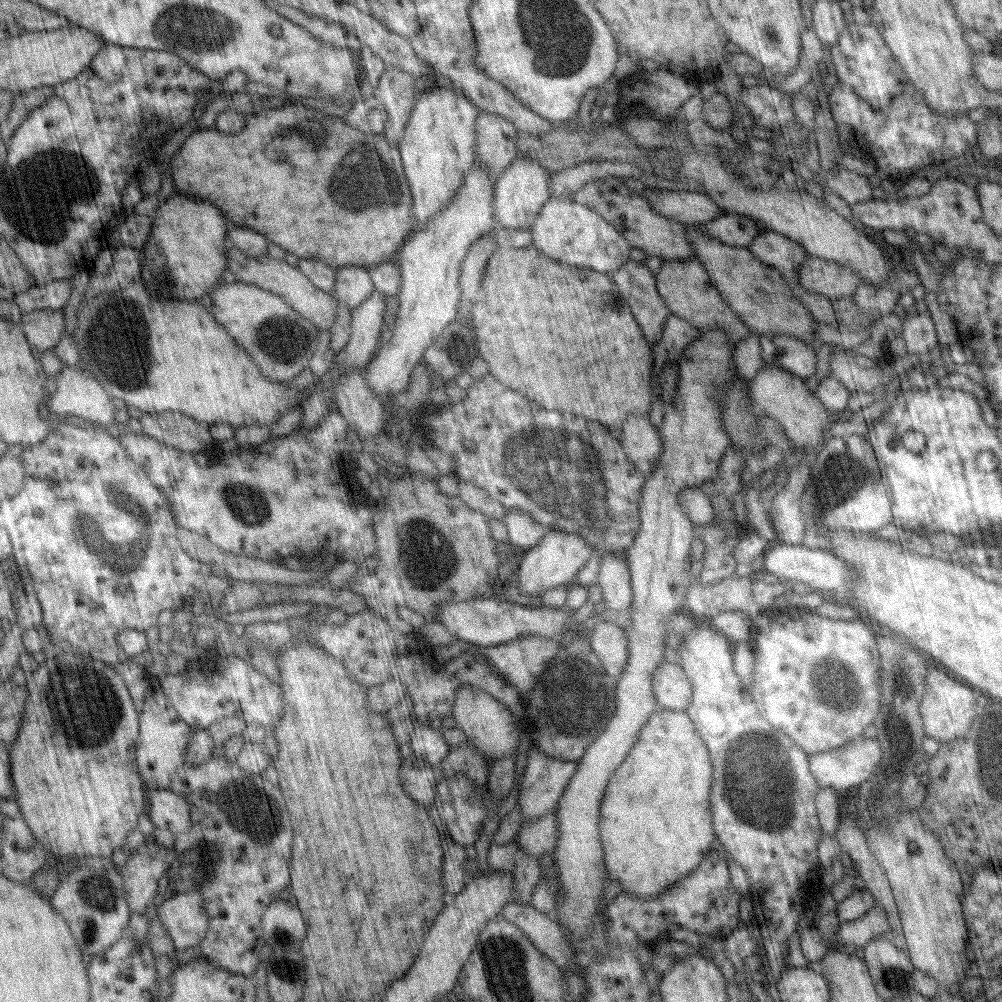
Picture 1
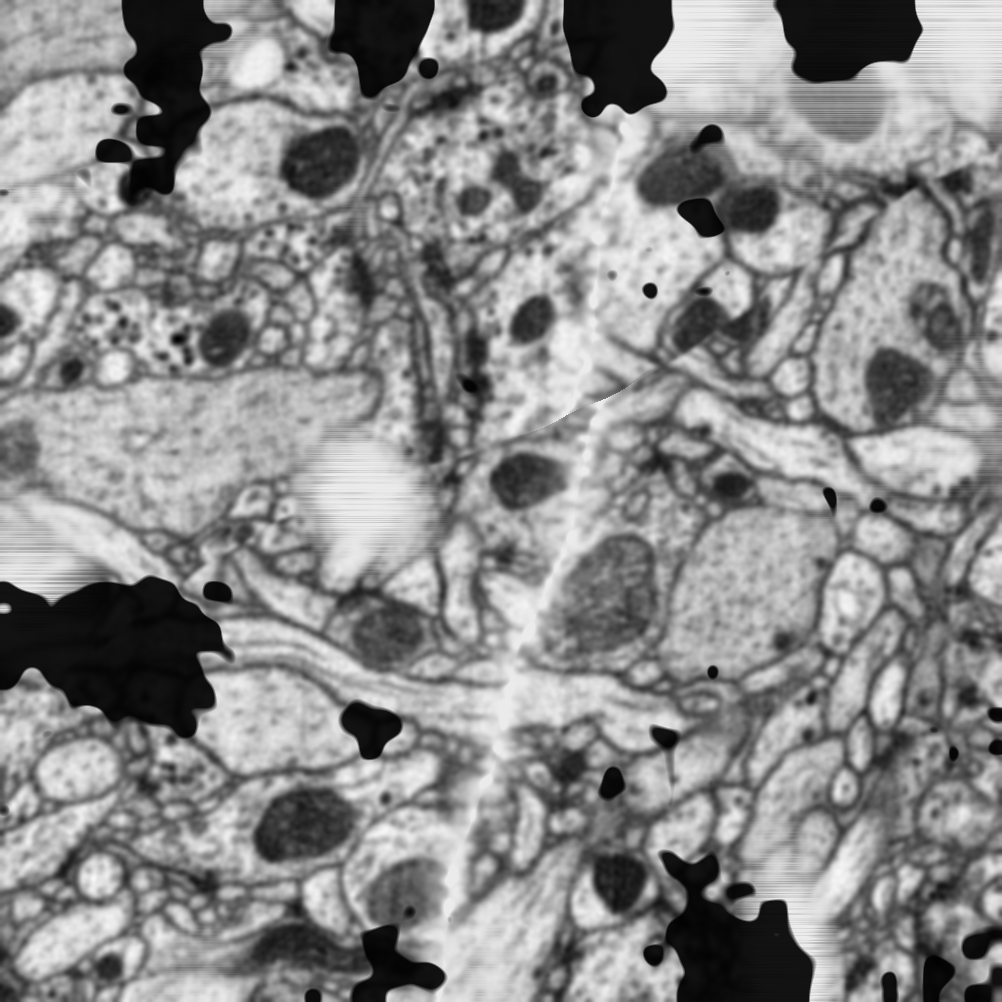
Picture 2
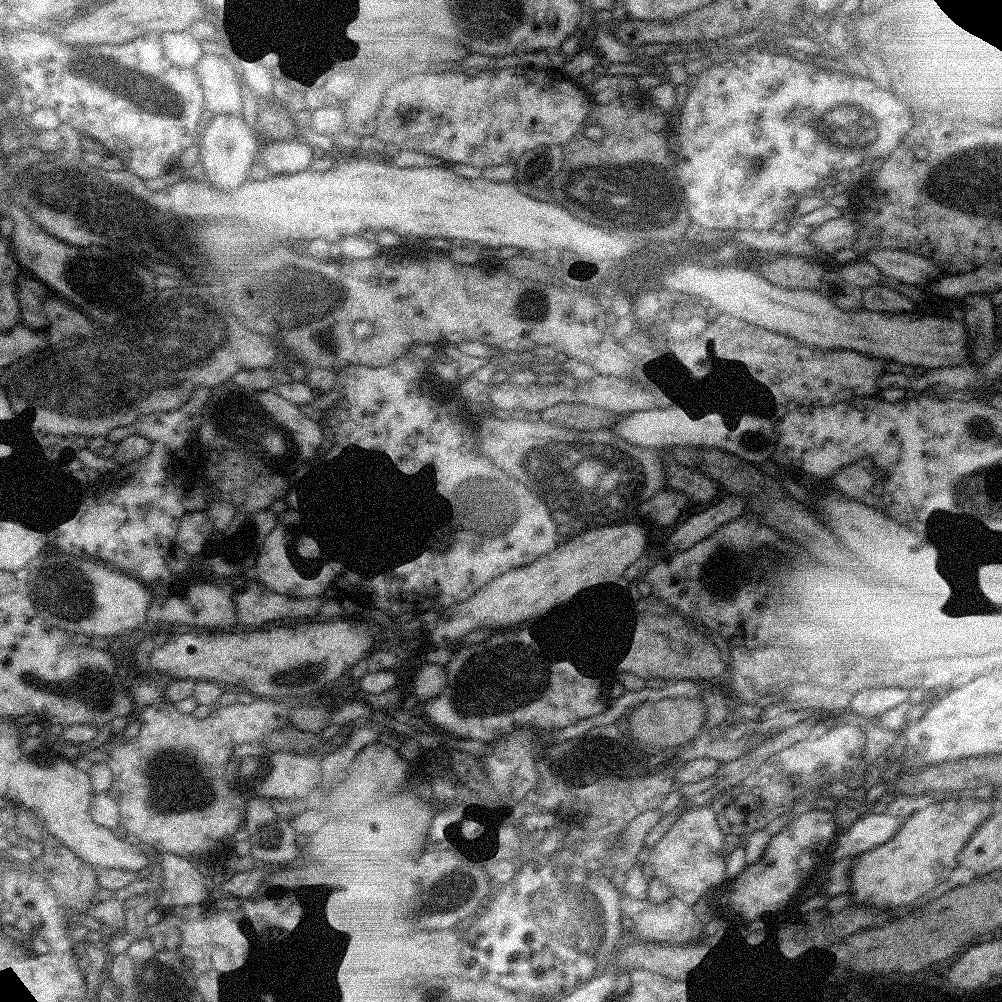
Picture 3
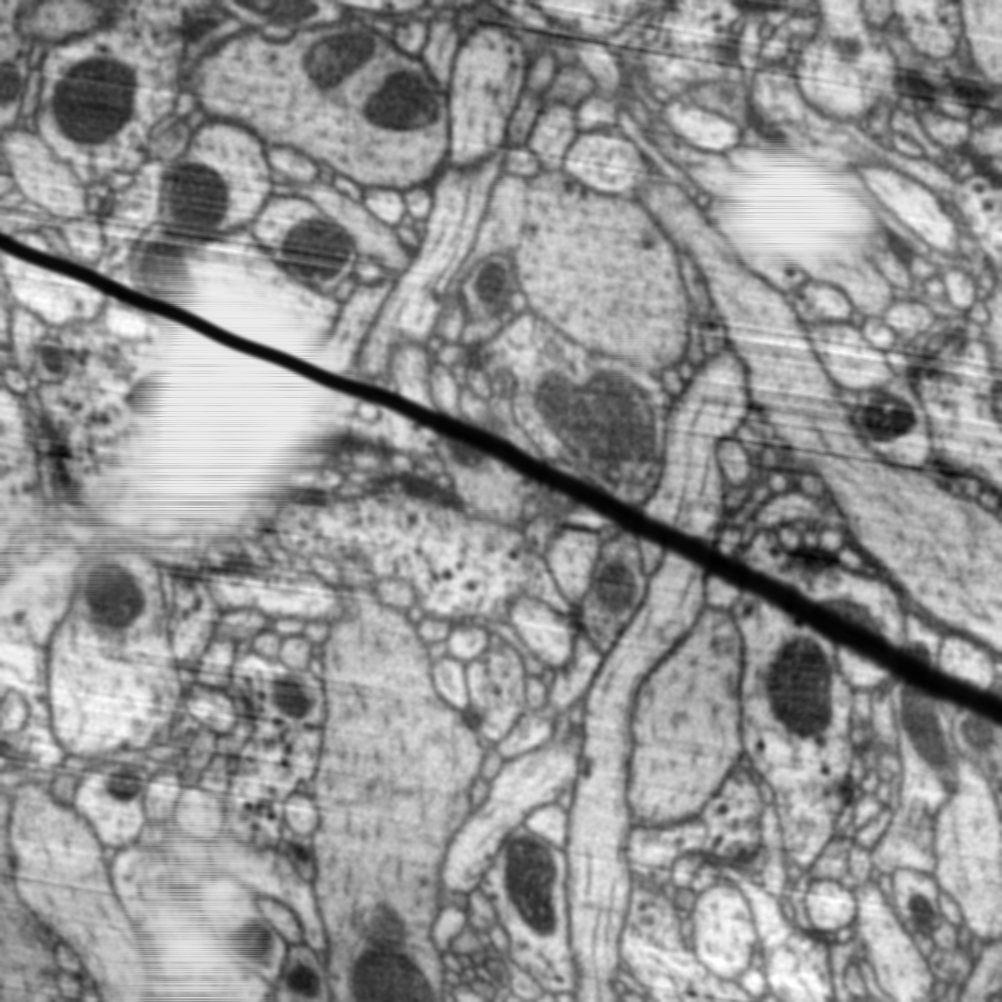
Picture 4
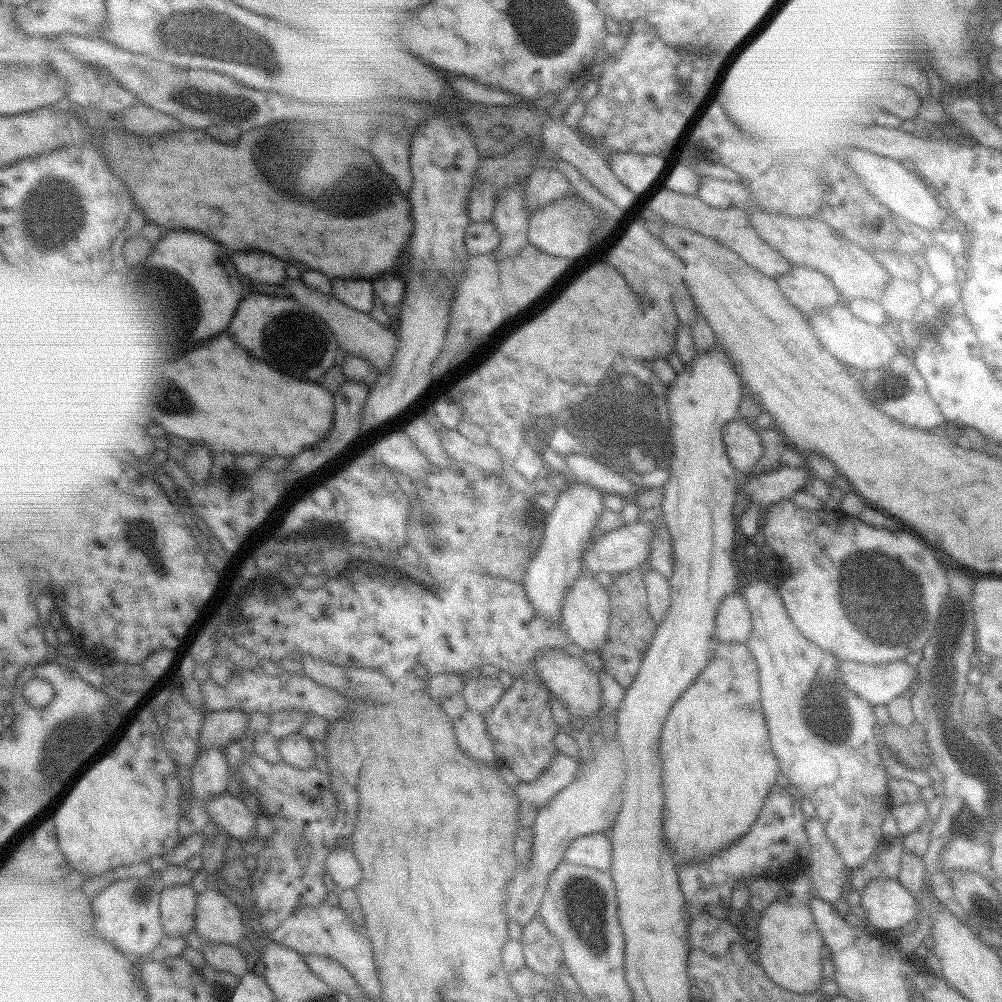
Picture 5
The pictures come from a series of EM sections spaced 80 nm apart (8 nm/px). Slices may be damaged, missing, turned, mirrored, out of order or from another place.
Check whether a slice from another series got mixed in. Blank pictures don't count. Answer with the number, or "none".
3

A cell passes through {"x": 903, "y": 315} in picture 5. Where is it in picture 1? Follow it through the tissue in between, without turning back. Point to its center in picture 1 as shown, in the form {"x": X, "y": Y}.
{"x": 862, "y": 380}

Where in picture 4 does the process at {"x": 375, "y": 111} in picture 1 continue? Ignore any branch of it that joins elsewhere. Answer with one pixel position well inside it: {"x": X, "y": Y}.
{"x": 410, "y": 37}

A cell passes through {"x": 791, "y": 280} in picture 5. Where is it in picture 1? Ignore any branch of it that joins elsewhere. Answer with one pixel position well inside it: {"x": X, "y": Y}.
{"x": 793, "y": 356}

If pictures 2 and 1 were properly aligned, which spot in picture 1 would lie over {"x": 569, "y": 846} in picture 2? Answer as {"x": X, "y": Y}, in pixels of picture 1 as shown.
{"x": 810, "y": 526}

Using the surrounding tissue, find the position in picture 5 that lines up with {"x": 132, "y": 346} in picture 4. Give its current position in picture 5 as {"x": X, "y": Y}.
{"x": 115, "y": 487}

